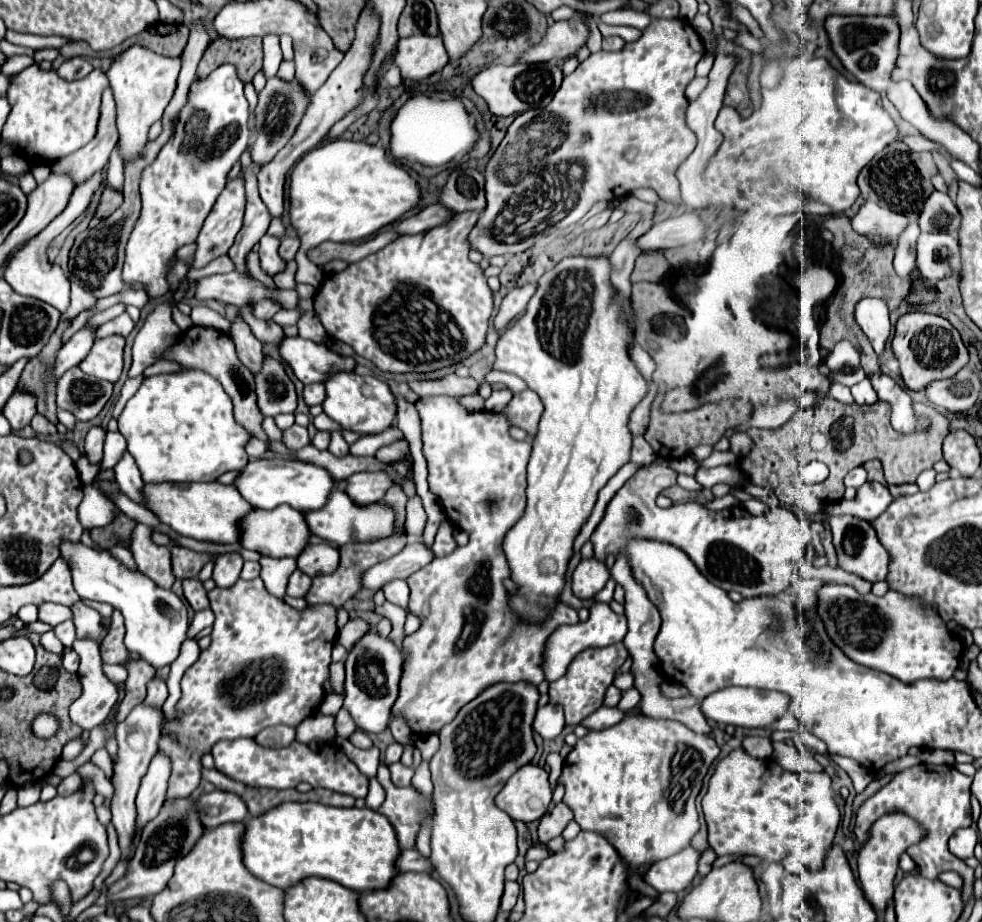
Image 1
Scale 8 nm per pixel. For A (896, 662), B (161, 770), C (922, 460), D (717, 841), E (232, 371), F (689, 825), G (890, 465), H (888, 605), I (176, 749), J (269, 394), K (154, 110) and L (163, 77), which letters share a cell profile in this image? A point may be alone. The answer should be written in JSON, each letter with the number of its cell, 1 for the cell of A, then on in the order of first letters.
{"A":1,"B":2,"C":3,"D":4,"E":5,"F":6,"G":3,"H":1,"I":7,"J":8,"K":9,"L":9}

